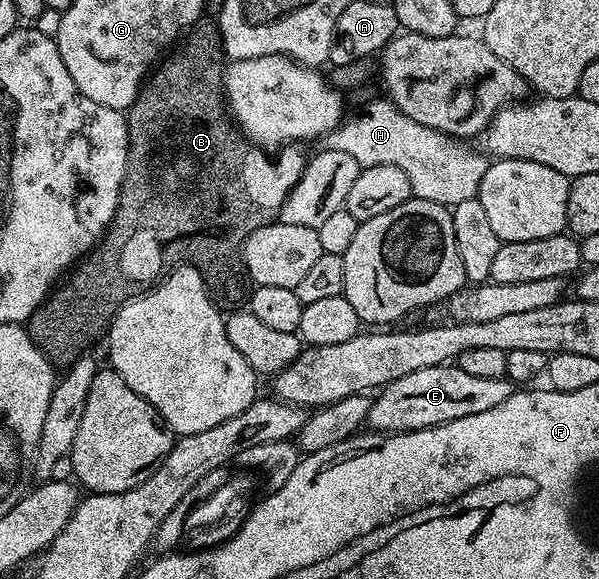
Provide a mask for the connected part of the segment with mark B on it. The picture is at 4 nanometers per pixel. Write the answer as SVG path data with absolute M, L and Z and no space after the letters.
M202 19L198 21L196 25L192 26L184 34L180 44L156 66L155 72L141 86L141 92L138 93L137 98L129 106L127 110L127 124L129 127L129 154L127 155L127 163L125 164L125 178L121 184L121 193L117 197L117 210L109 221L109 228L101 240L93 246L91 252L82 257L76 268L64 278L64 281L66 280L65 285L64 281L58 284L50 292L49 296L42 301L41 306L33 312L33 316L27 325L29 335L32 337L34 343L44 351L45 356L50 361L61 367L68 367L74 361L78 361L81 357L86 356L92 350L89 348L92 347L93 341L99 340L100 337L102 340L108 334L113 316L121 310L122 305L126 301L152 290L155 282L162 274L166 271L176 269L179 265L190 265L200 271L201 278L205 280L205 287L209 290L209 295L213 298L214 302L221 303L224 297L242 296L241 298L244 298L247 293L247 288L245 289L247 281L243 276L242 270L239 268L239 254L242 252L245 241L250 234L250 230L248 228L245 229L245 221L249 224L249 227L253 227L256 225L267 225L278 220L281 204L285 202L287 195L295 187L295 183L299 183L301 173L305 170L307 153L301 150L304 148L300 144L286 143L276 150L277 157L268 157L265 154L268 152L262 146L250 141L231 120L230 114L227 112L226 96L223 92L223 46L221 43L221 31L216 20L208 21L208 19Z

